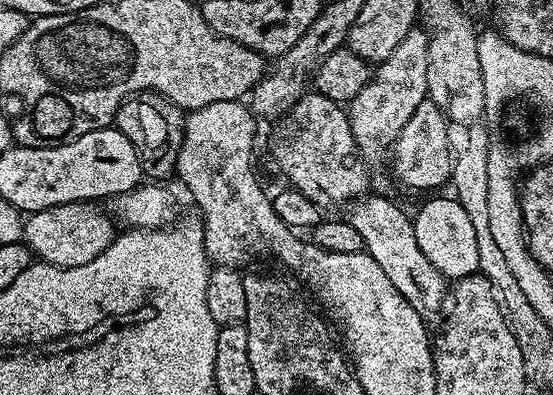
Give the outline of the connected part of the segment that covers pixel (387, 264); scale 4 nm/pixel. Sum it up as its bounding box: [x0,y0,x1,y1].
[345,194,449,322]

